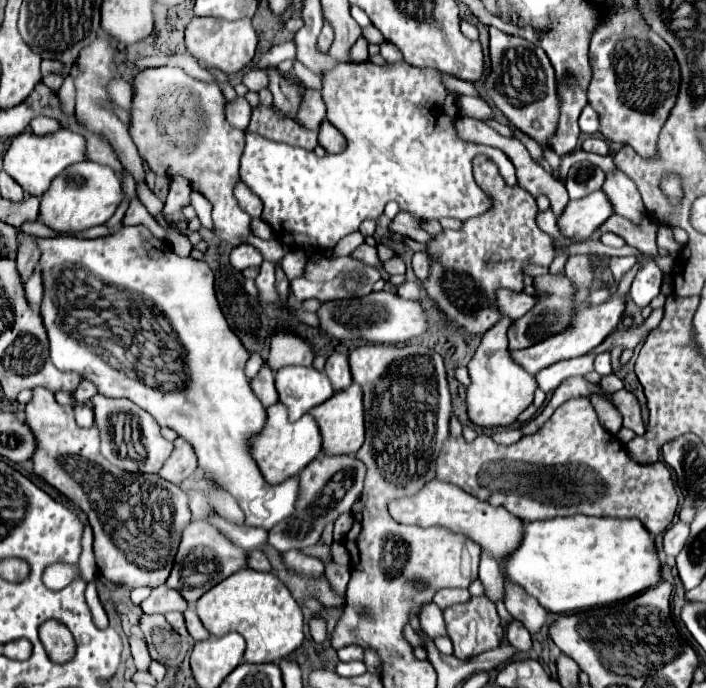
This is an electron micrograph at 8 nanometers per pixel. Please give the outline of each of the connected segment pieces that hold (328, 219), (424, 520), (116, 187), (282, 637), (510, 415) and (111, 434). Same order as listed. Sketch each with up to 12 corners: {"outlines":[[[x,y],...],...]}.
{"outlines":[[[338,64],[344,154],[246,132],[240,180],[290,248],[334,248],[390,200],[468,220],[490,200],[438,70]],[[430,480],[388,506],[400,524],[444,526],[494,558],[522,538],[522,520]],[[98,162],[56,176],[40,220],[60,234],[106,224],[126,194]],[[242,568],[198,600],[246,662],[304,642],[304,614],[274,572]],[[503,317],[468,364],[468,416],[514,424],[536,378],[512,360]],[[94,396],[102,454],[158,472],[174,444],[126,398]]]}

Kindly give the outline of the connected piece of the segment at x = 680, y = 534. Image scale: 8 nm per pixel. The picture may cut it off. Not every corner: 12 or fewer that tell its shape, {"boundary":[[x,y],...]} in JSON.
{"boundary":[[684,522],[664,532],[666,556],[678,556],[690,526]]}

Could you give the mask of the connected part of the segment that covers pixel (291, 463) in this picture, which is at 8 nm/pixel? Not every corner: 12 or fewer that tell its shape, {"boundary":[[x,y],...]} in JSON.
{"boundary":[[280,402],[252,454],[266,482],[300,474],[322,452],[314,416],[290,422]]}

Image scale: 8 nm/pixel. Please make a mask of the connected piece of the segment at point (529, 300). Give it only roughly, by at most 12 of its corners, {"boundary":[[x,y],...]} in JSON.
{"boundary":[[498,290],[502,316],[522,318],[536,306],[524,292]]}

